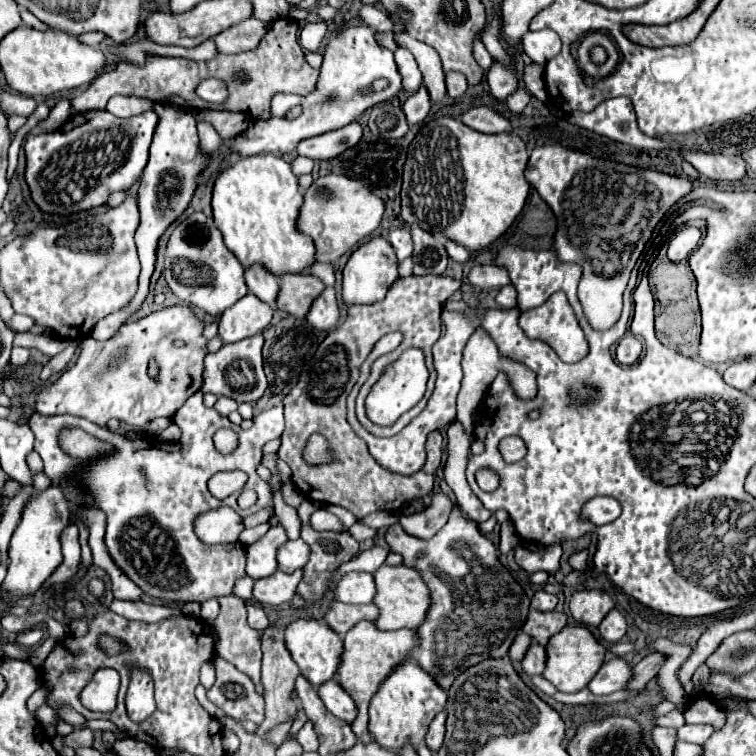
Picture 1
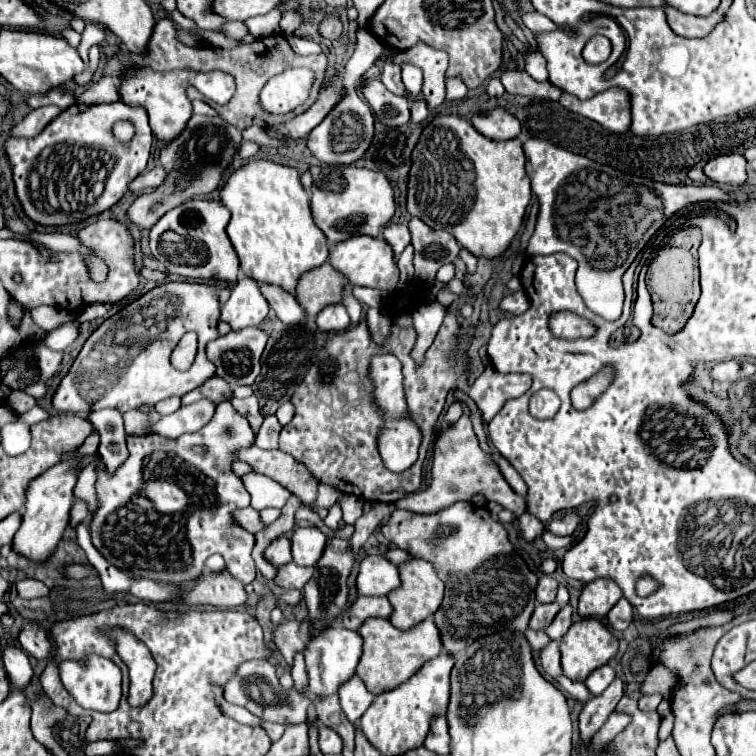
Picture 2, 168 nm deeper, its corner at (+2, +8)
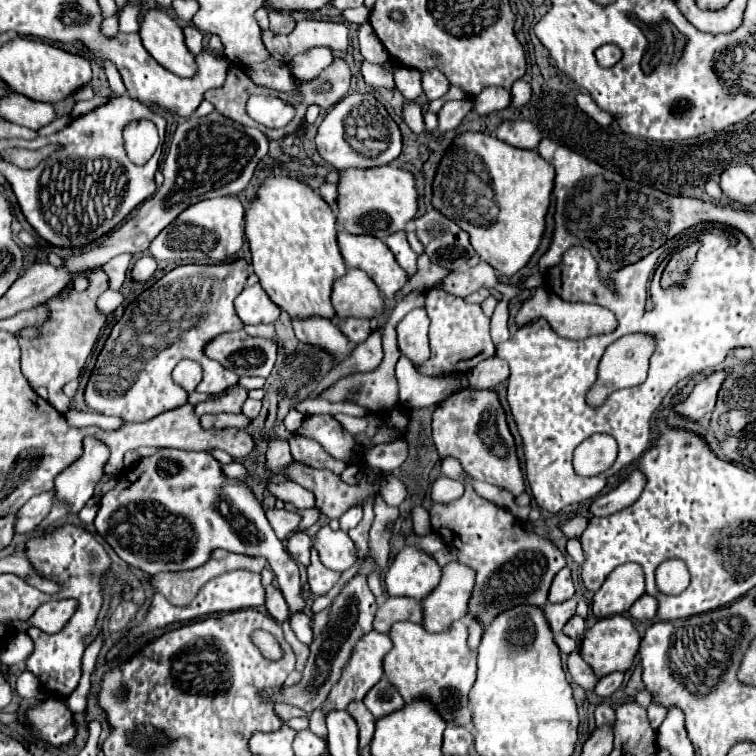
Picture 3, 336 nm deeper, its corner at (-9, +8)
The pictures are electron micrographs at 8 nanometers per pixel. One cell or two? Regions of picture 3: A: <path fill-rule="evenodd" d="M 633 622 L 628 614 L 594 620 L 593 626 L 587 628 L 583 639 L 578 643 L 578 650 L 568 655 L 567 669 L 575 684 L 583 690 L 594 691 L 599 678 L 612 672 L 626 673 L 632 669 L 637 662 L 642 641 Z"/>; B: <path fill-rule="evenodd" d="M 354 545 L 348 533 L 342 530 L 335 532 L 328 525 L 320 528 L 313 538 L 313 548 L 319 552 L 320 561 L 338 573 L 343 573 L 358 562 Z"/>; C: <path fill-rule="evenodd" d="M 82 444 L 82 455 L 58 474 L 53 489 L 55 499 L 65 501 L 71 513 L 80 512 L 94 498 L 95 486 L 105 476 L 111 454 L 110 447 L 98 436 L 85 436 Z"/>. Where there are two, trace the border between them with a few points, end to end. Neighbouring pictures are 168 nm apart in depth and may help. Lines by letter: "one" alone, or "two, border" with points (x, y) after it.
A: two, border (578, 650), (579, 655), (594, 671), (598, 679)
B: one
C: one

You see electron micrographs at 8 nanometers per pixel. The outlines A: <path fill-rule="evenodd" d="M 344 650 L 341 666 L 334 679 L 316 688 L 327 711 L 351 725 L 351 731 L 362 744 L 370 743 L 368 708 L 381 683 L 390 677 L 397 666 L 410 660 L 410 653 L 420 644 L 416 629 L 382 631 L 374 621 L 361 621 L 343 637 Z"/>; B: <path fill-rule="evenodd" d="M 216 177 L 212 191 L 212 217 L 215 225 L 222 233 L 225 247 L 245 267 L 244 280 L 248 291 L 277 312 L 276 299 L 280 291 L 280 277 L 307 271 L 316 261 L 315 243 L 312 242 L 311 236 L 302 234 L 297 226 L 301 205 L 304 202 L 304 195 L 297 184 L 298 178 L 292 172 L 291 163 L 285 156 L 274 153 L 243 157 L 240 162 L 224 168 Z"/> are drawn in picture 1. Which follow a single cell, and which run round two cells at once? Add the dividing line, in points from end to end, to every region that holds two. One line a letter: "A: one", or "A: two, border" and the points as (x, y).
A: two, border (334, 679), (356, 703), (357, 715), (351, 724)
B: two, border (245, 267), (253, 264), (262, 265), (278, 280)

